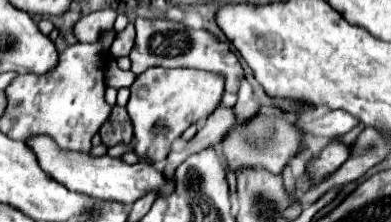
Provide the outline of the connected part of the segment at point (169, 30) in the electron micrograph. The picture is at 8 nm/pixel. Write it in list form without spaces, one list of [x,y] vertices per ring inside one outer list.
[[[136,19],[136,45],[130,53],[132,61],[132,73],[140,75],[142,71],[150,67],[192,67],[192,69],[204,69],[212,73],[220,73],[226,77],[226,91],[236,93],[238,85],[244,77],[244,71],[236,59],[236,55],[230,51],[230,47],[222,41],[216,41],[212,33],[208,31],[194,31],[184,27],[182,23],[168,21],[168,19]]]

